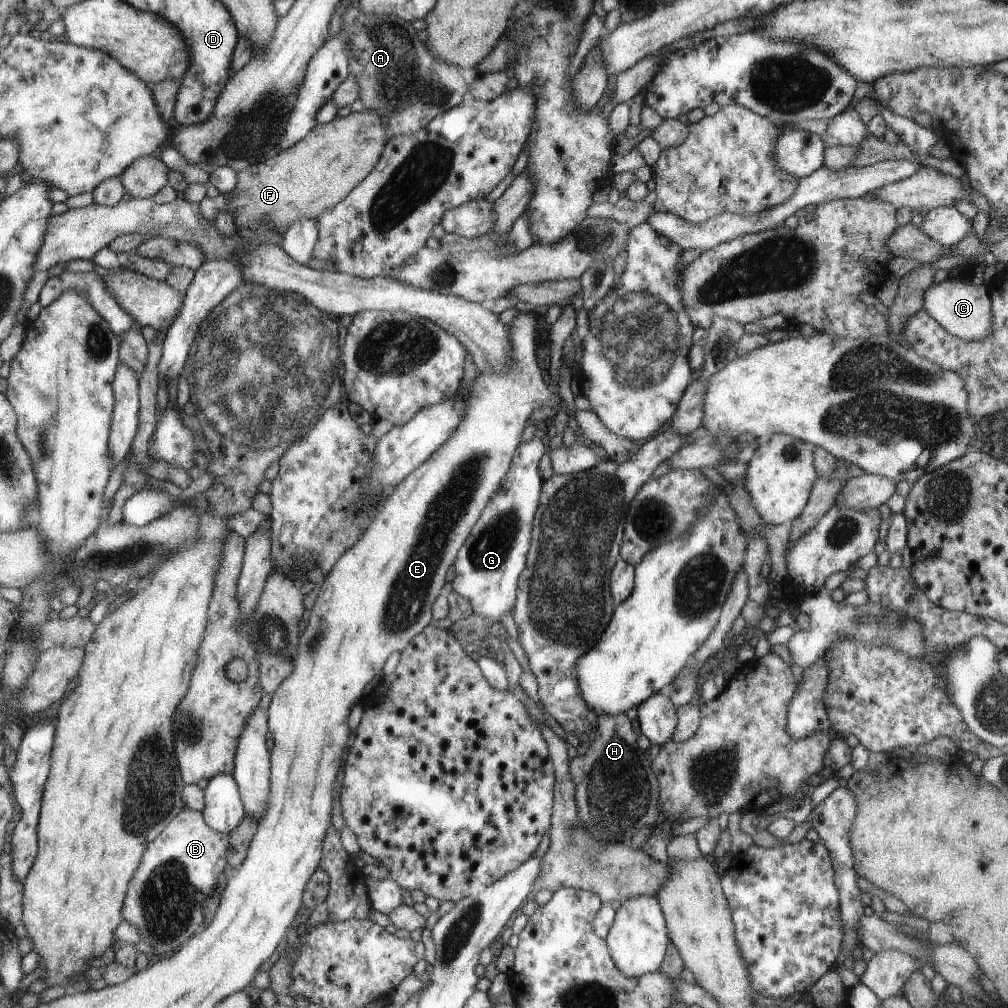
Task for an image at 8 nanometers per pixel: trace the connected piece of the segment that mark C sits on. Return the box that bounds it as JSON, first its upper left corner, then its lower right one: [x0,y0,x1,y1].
[923,279,993,342]

